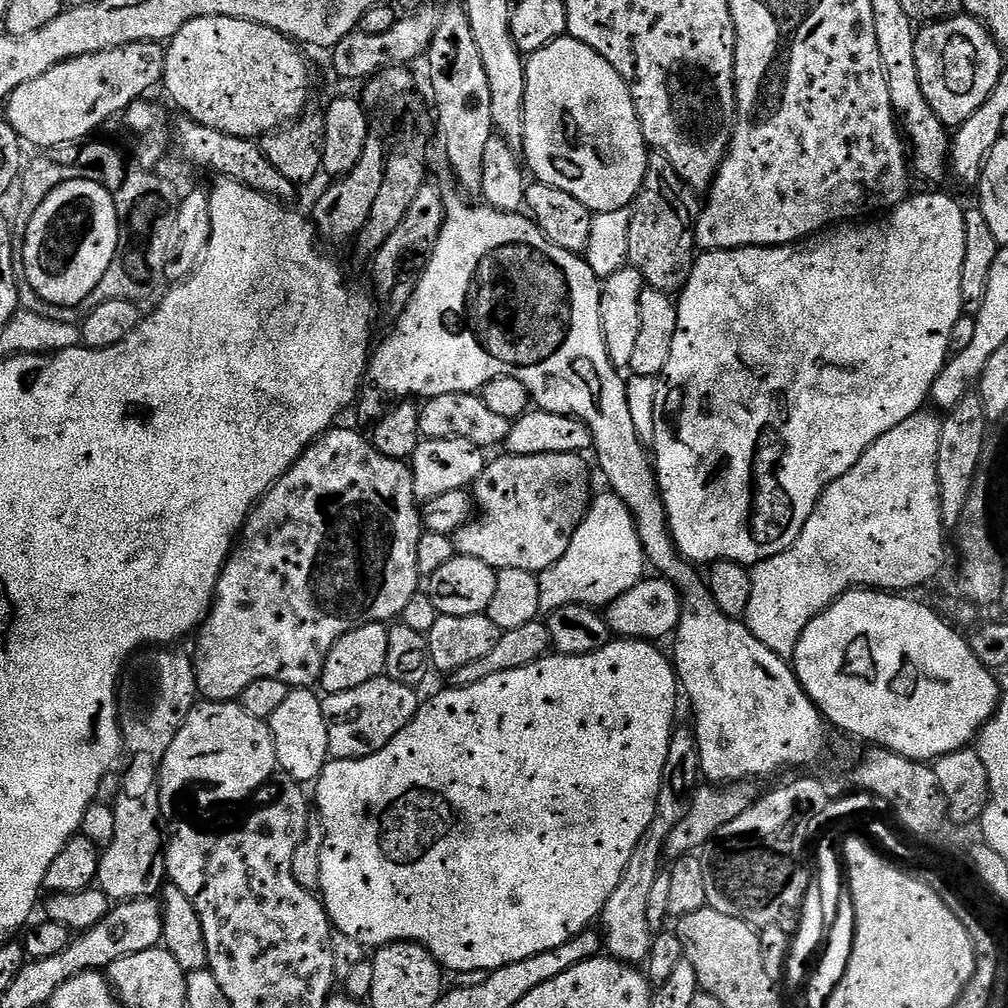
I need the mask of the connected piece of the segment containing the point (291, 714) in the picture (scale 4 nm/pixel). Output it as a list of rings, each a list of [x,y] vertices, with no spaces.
[[[294,688],[289,691],[286,702],[268,719],[268,727],[272,729],[274,746],[276,747],[276,763],[279,771],[289,776],[289,781],[300,786],[308,786],[320,779],[324,765],[328,763],[328,735],[326,734],[326,718],[322,718],[321,697],[315,696],[312,688]]]

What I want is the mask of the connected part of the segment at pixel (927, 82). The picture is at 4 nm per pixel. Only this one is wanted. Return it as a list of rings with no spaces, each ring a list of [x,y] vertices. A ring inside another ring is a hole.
[[[951,16],[948,20],[928,22],[916,33],[914,58],[918,58],[918,82],[922,82],[922,94],[926,94],[926,102],[930,102],[930,110],[949,129],[960,127],[994,90],[1002,70],[1006,67],[1005,53],[1002,51],[992,33],[980,21],[972,16]]]

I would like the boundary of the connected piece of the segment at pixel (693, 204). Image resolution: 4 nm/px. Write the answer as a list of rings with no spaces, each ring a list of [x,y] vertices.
[[[649,151],[644,181],[634,201],[630,222],[630,254],[628,263],[642,274],[645,285],[669,294],[683,292],[692,268],[696,265],[696,218],[702,200],[697,189],[680,177],[666,154]]]

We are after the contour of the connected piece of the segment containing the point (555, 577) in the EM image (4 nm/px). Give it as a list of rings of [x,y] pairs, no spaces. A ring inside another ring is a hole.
[[[604,490],[588,506],[584,521],[574,530],[566,554],[554,566],[539,573],[540,610],[547,614],[567,604],[585,604],[588,608],[607,609],[622,594],[626,594],[640,580],[645,579],[646,561],[642,542],[638,538],[632,512],[615,492]]]

